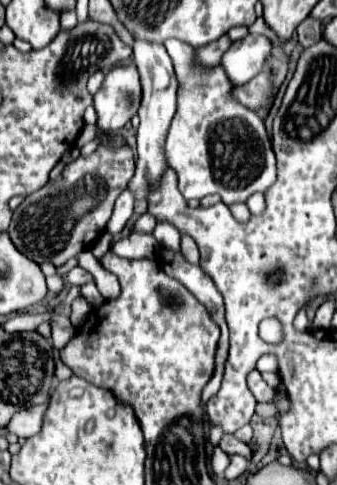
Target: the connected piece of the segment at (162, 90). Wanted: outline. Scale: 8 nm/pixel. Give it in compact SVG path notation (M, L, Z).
M134 42L134 62L140 72L142 82L142 102L140 102L140 126L138 126L138 158L136 158L136 172L128 184L128 190L132 192L134 200L148 200L152 192L158 190L160 178L168 170L168 162L164 156L164 140L172 122L172 116L176 114L176 76L172 68L172 60L162 44L152 42Z

